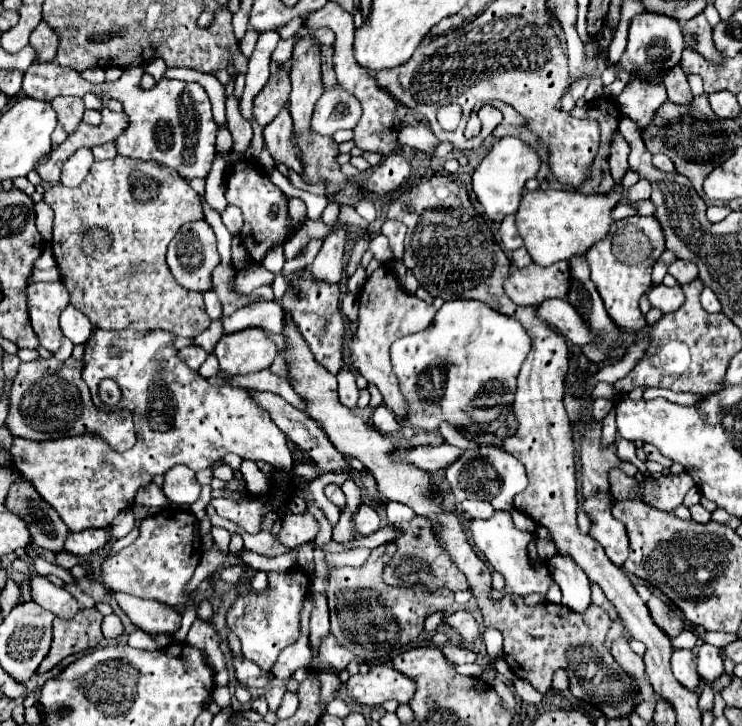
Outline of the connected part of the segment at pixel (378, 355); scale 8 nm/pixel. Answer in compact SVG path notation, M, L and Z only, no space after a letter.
M383 265L367 279L367 283L359 291L359 327L349 345L349 361L369 383L377 385L385 405L399 419L405 417L407 411L405 411L405 399L399 393L397 379L391 369L389 349L397 339L417 333L427 325L431 325L433 317L435 317L435 307L427 305L417 295L407 295L401 289L395 273Z

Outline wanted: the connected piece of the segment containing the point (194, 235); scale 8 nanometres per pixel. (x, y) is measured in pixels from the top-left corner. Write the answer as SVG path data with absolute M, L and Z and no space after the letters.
M183 225L175 239L169 243L167 265L175 275L177 283L191 291L207 291L211 289L211 271L219 265L217 241L215 233L209 225Z

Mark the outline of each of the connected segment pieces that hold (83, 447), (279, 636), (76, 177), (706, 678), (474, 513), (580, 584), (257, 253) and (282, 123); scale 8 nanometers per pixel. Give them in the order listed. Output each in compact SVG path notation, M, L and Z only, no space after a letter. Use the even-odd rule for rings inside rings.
M93 327L85 341L81 375L91 391L91 399L95 405L101 405L97 397L99 379L111 377L119 383L123 391L119 407L129 409L133 421L141 425L135 447L117 453L99 435L91 433L53 441L13 439L13 447L9 449L13 467L55 507L69 531L109 527L117 513L131 507L129 503L133 503L139 487L175 465L187 465L199 471L221 461L227 453L235 453L241 459L265 461L275 471L293 471L287 435L251 399L251 391L229 383L219 387L211 385L179 359L173 343L175 335L163 329L141 333L135 329L107 331L101 327Z
M289 569L283 583L277 583L275 575L269 573L269 587L261 593L251 591L235 601L235 605L227 613L229 629L239 637L243 655L259 665L263 671L271 671L279 653L297 641L299 637L299 609L309 591L309 577L301 569Z
M79 149L79 151L75 151L75 155L71 155L71 159L67 159L67 163L63 165L61 183L65 187L79 187L81 181L87 177L91 165L93 165L91 149Z
M703 643L699 647L697 673L699 673L703 683L711 683L711 681L715 681L723 673L723 659L721 659L717 647L713 647L709 643Z
M463 501L461 503L461 509L463 509L463 513L467 515L467 517L473 517L473 519L487 519L487 517L491 517L493 515L493 507L489 505L489 503L485 503L485 501Z
M555 555L547 561L551 577L561 587L561 605L575 613L585 613L591 605L591 581L567 555Z
M243 159L243 161L233 165L233 171L229 173L227 183L225 183L225 197L227 197L227 201L231 205L237 205L241 209L241 213L243 213L245 223L243 223L243 229L241 229L241 239L243 239L243 243L247 247L249 257L255 263L261 263L269 249L287 243L287 239L291 235L289 213L287 213L287 197L277 185L273 185L273 181L267 175L263 175L257 169L255 163ZM271 205L279 207L279 213L277 213L275 219L269 215Z
M283 107L279 111L279 115L267 127L263 127L263 139L265 139L267 149L273 155L275 163L283 163L289 169L297 171L304 181L301 161L297 159L295 151L291 151L291 141L289 141L291 131L293 131L293 121L289 115L289 109Z

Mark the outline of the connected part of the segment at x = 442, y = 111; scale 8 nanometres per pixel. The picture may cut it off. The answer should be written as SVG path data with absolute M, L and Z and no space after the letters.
M449 104L441 107L437 113L438 122L447 131L455 130L462 117L462 109L457 104Z

